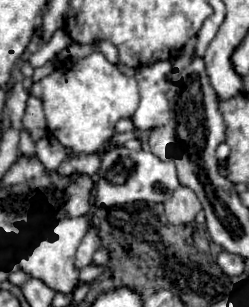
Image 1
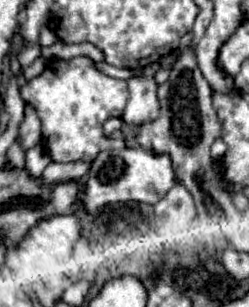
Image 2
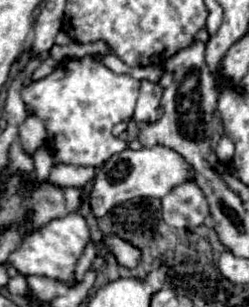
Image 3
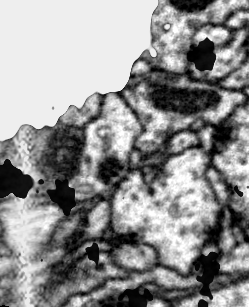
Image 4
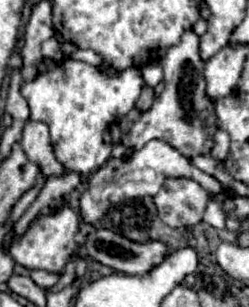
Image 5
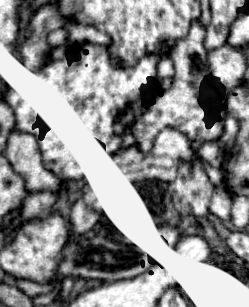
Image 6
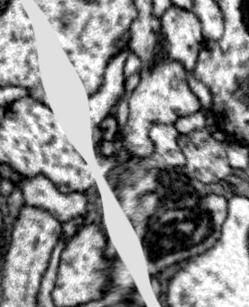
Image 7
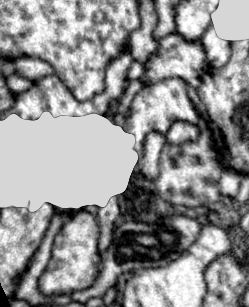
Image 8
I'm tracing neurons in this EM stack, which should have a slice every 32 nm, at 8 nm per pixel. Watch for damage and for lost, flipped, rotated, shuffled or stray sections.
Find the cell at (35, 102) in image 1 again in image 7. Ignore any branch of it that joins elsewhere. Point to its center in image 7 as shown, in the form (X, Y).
(39, 192)

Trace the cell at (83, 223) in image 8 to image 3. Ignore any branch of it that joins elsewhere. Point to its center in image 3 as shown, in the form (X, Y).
(51, 251)

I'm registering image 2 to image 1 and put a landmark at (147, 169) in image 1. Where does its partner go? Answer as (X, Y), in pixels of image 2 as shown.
(140, 170)

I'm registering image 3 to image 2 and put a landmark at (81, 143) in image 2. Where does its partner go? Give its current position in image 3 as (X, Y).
(92, 143)

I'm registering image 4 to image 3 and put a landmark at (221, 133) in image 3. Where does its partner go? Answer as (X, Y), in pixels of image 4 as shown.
(151, 69)

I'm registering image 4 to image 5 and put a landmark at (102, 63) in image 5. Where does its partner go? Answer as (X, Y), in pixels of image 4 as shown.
(216, 182)

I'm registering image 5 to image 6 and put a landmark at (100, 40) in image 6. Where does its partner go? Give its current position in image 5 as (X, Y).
(83, 57)

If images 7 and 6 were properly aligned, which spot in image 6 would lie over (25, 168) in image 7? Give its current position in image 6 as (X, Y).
(21, 125)

